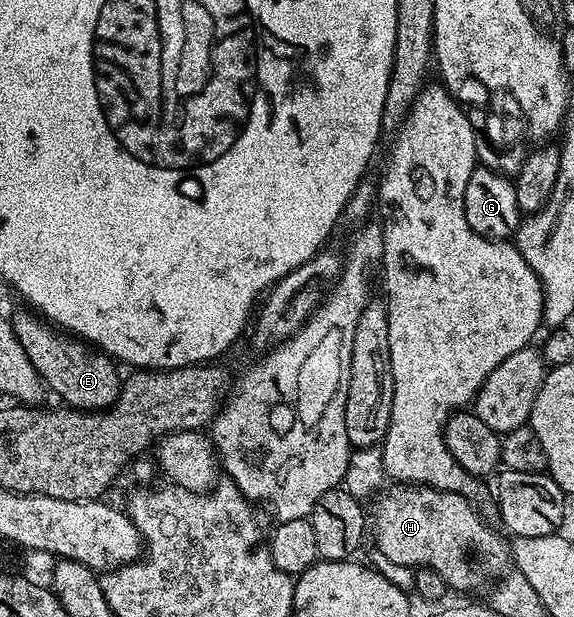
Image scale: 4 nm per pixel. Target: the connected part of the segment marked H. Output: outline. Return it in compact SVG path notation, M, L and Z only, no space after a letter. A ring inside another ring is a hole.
M396 484L385 487L375 497L375 502L376 505L370 508L370 532L371 535L372 532L376 535L374 548L392 562L413 570L427 566L445 580L453 593L476 592L484 587L487 589L509 571L508 559L512 552L503 540L505 537L499 531L496 533L480 517L480 512L476 509L479 507L461 492L443 492L437 488L425 488L422 484Z

